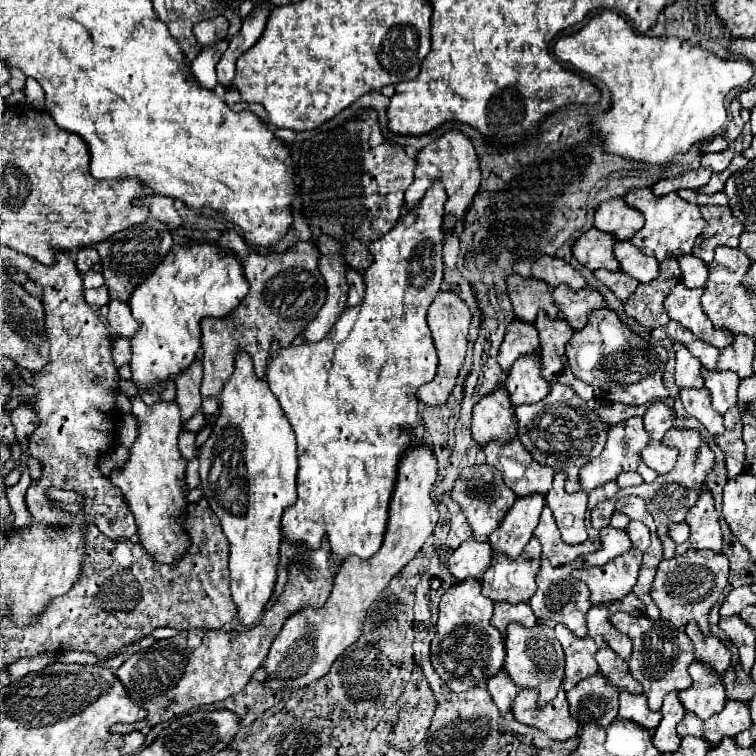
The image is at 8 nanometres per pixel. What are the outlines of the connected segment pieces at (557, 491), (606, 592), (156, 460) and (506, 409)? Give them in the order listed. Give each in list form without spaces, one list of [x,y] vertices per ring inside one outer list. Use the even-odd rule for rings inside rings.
[[[556,472],[552,488],[544,498],[546,498],[546,506],[554,512],[562,540],[568,544],[580,544],[588,538],[588,534],[586,534],[586,500],[588,500],[588,496],[582,492],[568,494],[564,490],[564,480],[566,480],[566,474]]]
[[[634,548],[604,566],[572,570],[572,578],[584,582],[590,588],[590,600],[594,606],[598,606],[628,596],[636,584],[640,564],[642,552]]]
[[[130,398],[130,414],[136,418],[138,436],[130,446],[130,458],[122,468],[114,468],[110,480],[118,486],[128,500],[132,510],[140,544],[154,556],[156,562],[174,562],[176,556],[186,552],[190,546],[186,534],[182,532],[178,518],[186,508],[186,460],[178,452],[178,434],[182,430],[182,418],[176,402],[156,402],[154,406],[144,404],[138,398]]]
[[[498,386],[486,398],[482,398],[472,412],[472,438],[484,446],[490,440],[510,442],[516,438],[514,408],[504,386]]]

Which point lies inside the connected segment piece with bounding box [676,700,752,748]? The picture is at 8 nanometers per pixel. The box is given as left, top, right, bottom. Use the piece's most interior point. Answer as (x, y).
(734, 719)

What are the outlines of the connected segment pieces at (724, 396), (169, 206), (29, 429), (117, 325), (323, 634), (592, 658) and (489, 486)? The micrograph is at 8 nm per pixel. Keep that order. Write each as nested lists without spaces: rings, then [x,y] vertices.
[[[702,370],[702,378],[712,396],[712,408],[718,414],[726,414],[730,406],[736,406],[736,390],[740,384],[738,374],[734,372],[718,372],[718,370]]]
[[[154,194],[154,196],[150,196],[148,206],[150,206],[150,214],[152,214],[156,220],[160,220],[160,222],[172,226],[172,228],[180,226],[182,218],[178,216],[178,212],[176,212],[176,208],[174,208],[174,200],[172,200],[172,198]]]
[[[18,406],[18,408],[14,408],[12,414],[10,414],[10,420],[12,420],[14,428],[16,428],[16,438],[18,438],[18,442],[24,442],[24,440],[36,430],[36,426],[40,424],[38,416],[36,416],[28,406]]]
[[[110,300],[108,310],[110,310],[108,312],[108,324],[110,324],[112,332],[116,336],[124,336],[124,338],[134,336],[134,330],[138,330],[138,322],[134,322],[128,302]]]
[[[426,442],[408,446],[398,464],[396,486],[390,500],[390,514],[380,552],[368,560],[362,560],[354,554],[346,556],[336,572],[334,588],[326,604],[320,608],[304,606],[284,622],[280,634],[272,642],[268,660],[264,660],[268,688],[300,688],[322,678],[328,674],[332,662],[350,644],[354,644],[354,640],[358,640],[370,604],[386,588],[392,576],[396,576],[420,552],[438,522],[438,512],[430,498],[430,488],[436,482],[436,476],[434,450]]]
[[[556,624],[556,638],[560,640],[566,654],[566,684],[574,686],[584,678],[590,678],[598,672],[596,652],[600,642],[594,638],[576,638],[564,624]]]
[[[482,464],[482,466],[470,466],[464,468],[460,478],[454,482],[452,492],[450,492],[452,500],[462,508],[472,532],[476,538],[488,538],[502,522],[502,518],[506,516],[506,510],[514,504],[516,494],[504,484],[502,474],[498,474],[498,470],[494,470],[494,466],[490,464]]]

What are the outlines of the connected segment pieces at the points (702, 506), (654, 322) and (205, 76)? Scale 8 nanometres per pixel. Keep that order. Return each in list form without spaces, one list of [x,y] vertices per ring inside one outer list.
[[[704,490],[692,510],[686,514],[686,524],[690,526],[690,538],[676,546],[676,554],[684,554],[688,548],[720,552],[722,532],[718,524],[718,512],[714,510],[714,500],[708,490]]]
[[[668,258],[660,262],[660,274],[648,284],[638,284],[636,292],[624,302],[624,312],[630,318],[634,318],[644,330],[666,326],[670,318],[662,302],[678,282],[680,282],[678,260]]]
[[[226,40],[210,44],[210,46],[202,48],[200,54],[192,60],[192,64],[190,64],[192,74],[202,88],[206,88],[206,90],[216,88],[216,84],[218,84],[216,82],[216,64],[218,64],[218,58],[224,54],[226,46],[228,46]]]

